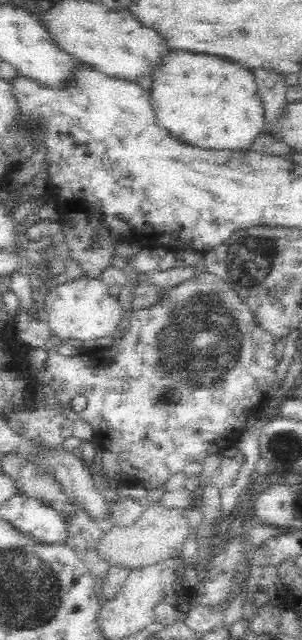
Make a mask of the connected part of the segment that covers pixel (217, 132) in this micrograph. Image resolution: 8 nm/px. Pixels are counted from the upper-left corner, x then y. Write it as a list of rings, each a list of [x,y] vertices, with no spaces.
[[[175,51],[163,58],[163,64],[152,74],[150,95],[157,125],[187,145],[214,151],[249,150],[259,134],[265,134],[265,113],[254,74],[227,59]]]

